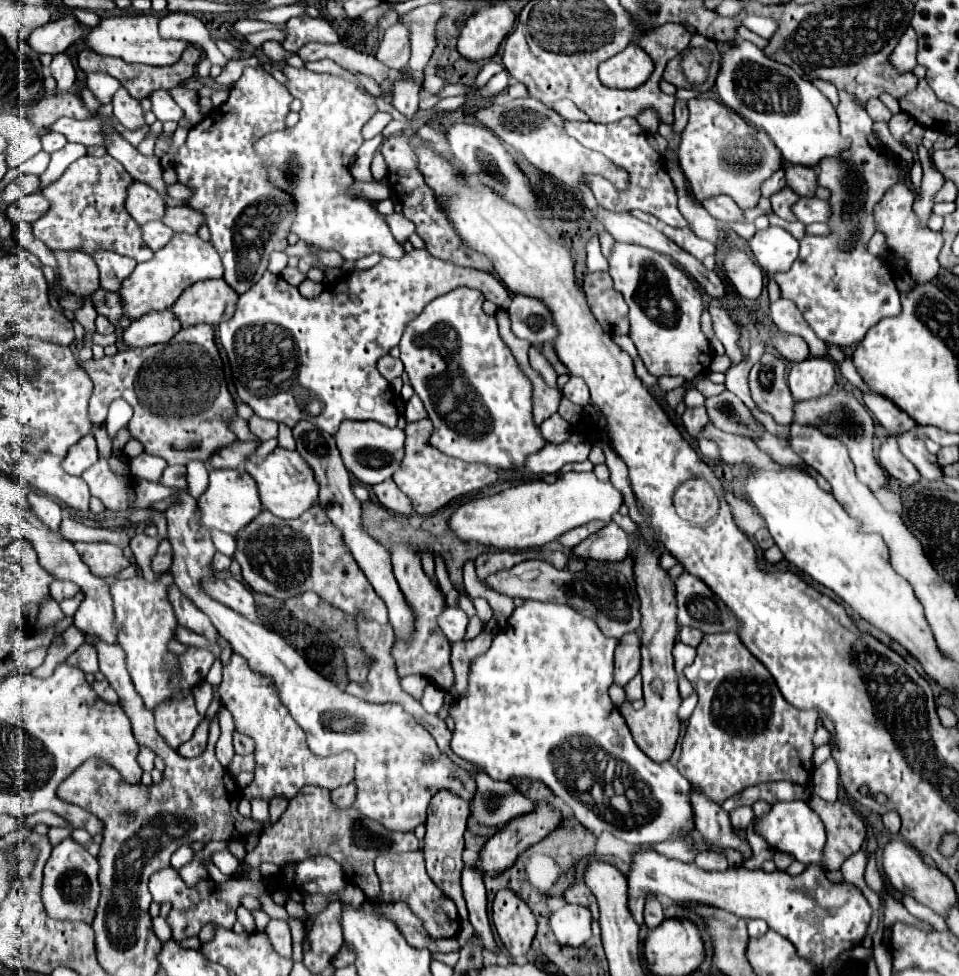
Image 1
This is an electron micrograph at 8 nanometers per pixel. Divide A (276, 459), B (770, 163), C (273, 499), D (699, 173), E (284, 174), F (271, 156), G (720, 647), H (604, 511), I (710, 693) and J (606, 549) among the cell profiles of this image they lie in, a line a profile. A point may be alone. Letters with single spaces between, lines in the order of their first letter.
A C
B D
E F
G I
H
J

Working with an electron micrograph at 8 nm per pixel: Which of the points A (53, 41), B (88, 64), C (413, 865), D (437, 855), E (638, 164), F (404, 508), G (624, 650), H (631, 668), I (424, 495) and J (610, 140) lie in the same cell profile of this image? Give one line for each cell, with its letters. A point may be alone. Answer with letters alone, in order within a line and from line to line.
A
B
C
D
E J
F
G H
I

